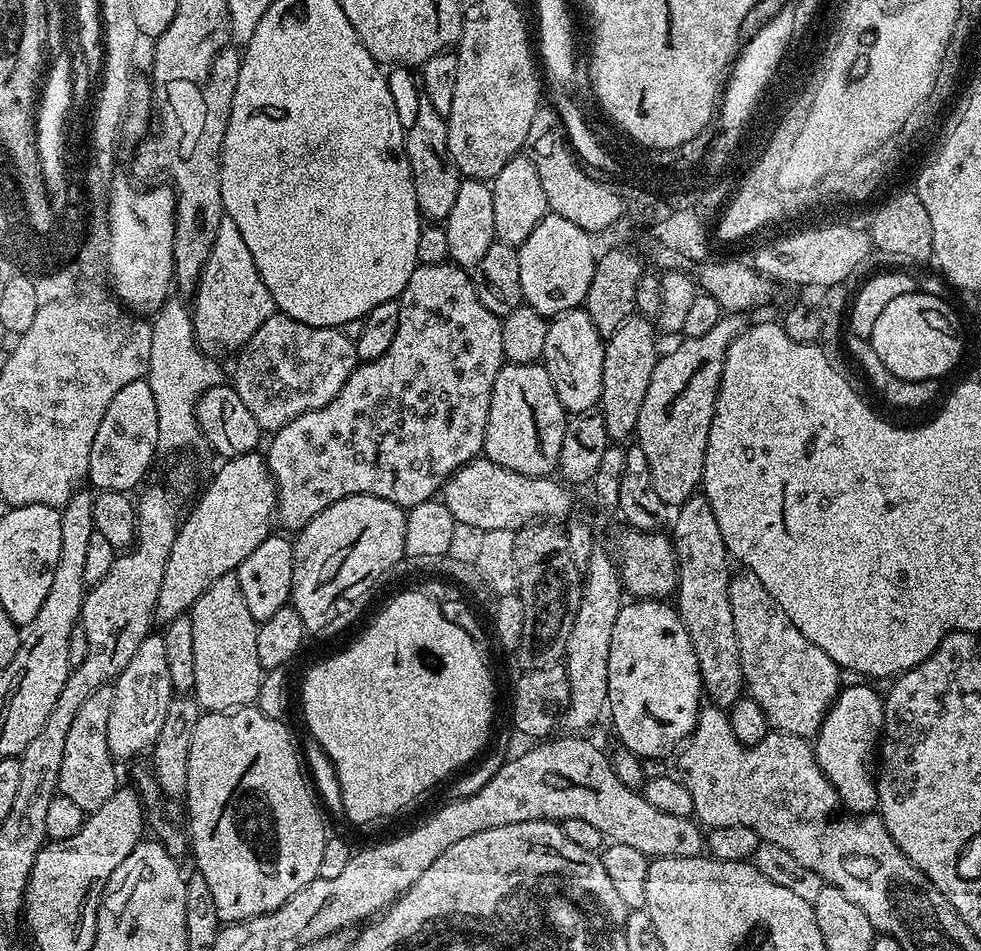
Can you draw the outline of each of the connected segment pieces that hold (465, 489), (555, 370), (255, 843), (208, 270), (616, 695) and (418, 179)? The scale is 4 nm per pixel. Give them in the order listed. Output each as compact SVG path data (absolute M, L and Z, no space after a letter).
M477 458L470 461L468 464L464 464L457 470L451 478L444 483L442 489L442 499L446 507L450 510L450 514L455 518L457 525L463 526L464 524L468 528L480 528L479 531L481 533L489 532L490 530L519 530L522 528L528 527L529 524L533 522L544 522L549 518L556 518L552 516L564 516L567 517L569 513L568 511L572 508L572 496L567 492L569 489L565 487L563 483L559 479L552 480L556 478L549 478L548 476L527 476L526 474L518 474L514 470L506 470L502 466L498 466L494 462L490 462L487 458Z
M583 307L571 308L549 323L542 363L554 382L565 413L590 412L599 405L605 341Z
M245 706L234 708L230 712L204 712L194 726L194 738L190 742L190 766L188 767L188 824L186 832L190 837L191 855L196 855L195 871L206 878L206 886L210 886L210 895L214 897L214 907L218 909L218 918L224 924L237 924L255 916L278 910L278 906L285 904L290 897L298 894L310 881L317 879L322 852L330 837L330 832L324 829L324 816L320 813L320 804L316 801L316 792L312 789L312 780L304 769L304 756L287 728L284 720L266 718L259 708Z
M225 218L218 222L218 234L214 234L214 246L210 246L210 258L206 258L206 266L196 282L194 297L193 333L198 347L209 354L239 353L254 330L258 330L266 318L277 315L274 298L270 290L266 290L262 274L258 274L258 266L254 266L254 257L242 238L242 230L238 230L232 220Z
M636 598L631 601L633 604L625 603L620 609L618 610L618 618L614 618L614 630L610 634L610 658L608 659L608 703L607 707L610 709L612 708L612 724L616 727L616 736L618 739L621 740L622 743L625 744L623 746L627 751L634 756L639 758L646 758L646 756L664 756L667 752L675 753L677 749L681 747L687 741L688 737L691 736L692 731L696 728L696 719L700 717L700 709L702 707L702 701L700 701L700 696L702 700L702 685L700 682L700 671L698 670L698 658L694 654L694 646L690 642L690 634L686 634L686 626L682 622L682 618L680 617L679 611L671 603L665 602L663 599L660 598Z
M426 102L421 103L421 108L417 110L412 124L410 120L407 125L403 150L410 162L414 194L418 198L421 217L425 221L448 220L451 217L454 200L458 197L458 186L462 177L448 156L447 119L440 116L438 110L434 110L434 106Z

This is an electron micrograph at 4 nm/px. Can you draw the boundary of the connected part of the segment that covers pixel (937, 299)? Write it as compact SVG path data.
M914 292L902 294L902 298L894 298L872 327L871 342L878 358L889 367L892 374L907 380L940 380L960 360L964 352L964 336L960 333L960 320L956 312L944 301L945 297L931 292Z

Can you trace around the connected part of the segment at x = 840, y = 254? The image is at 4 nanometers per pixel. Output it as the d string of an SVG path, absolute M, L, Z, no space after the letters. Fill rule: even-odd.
M832 224L829 228L804 228L781 240L772 240L757 250L750 264L773 282L785 280L788 284L813 284L817 290L823 290L845 283L849 279L847 276L854 275L856 267L873 252L872 238L863 227Z

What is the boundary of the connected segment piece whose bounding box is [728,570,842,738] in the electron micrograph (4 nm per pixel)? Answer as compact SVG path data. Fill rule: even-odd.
M740 570L737 576L735 573L729 579L728 593L734 610L734 634L738 634L738 654L747 695L762 706L775 731L815 737L829 706L840 693L842 670L826 650L818 650L818 646L786 618L778 602L770 598L766 586L758 582L758 574L747 570Z

